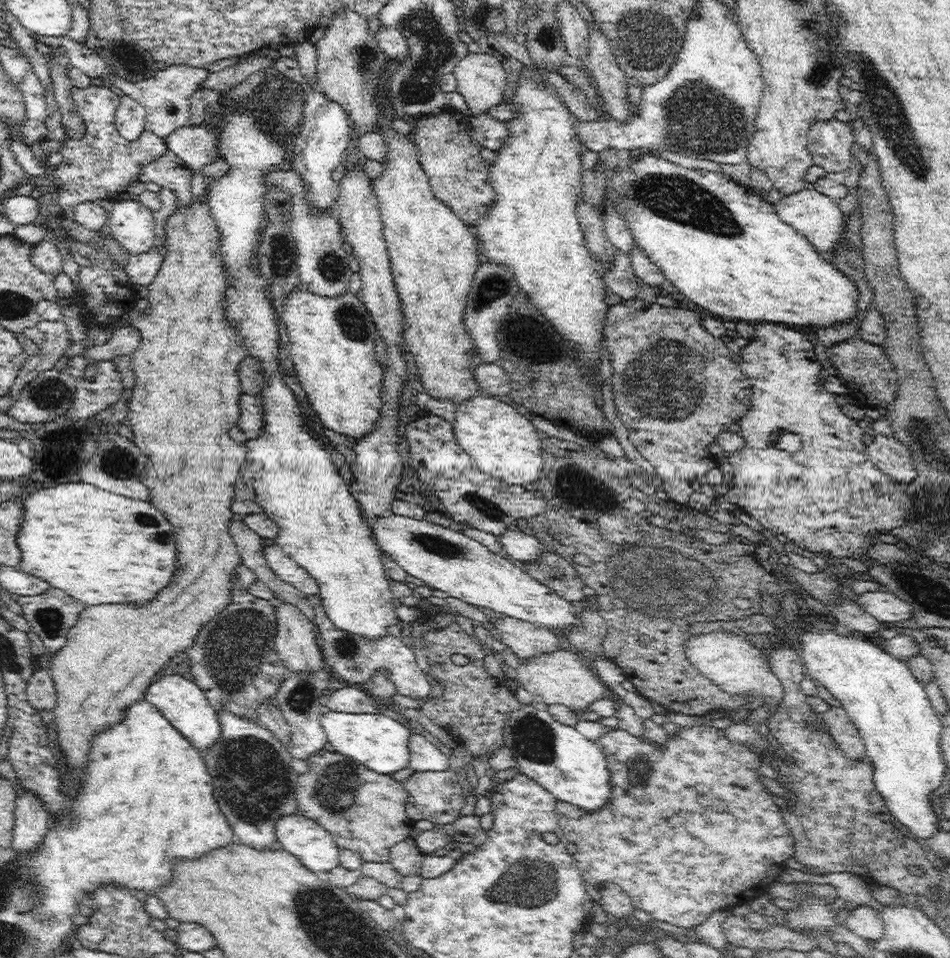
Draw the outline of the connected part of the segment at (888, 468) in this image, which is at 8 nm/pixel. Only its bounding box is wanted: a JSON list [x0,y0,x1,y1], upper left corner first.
[865,434,916,482]

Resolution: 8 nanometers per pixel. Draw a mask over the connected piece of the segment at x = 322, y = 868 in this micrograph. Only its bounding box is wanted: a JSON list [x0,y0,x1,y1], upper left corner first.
[276,814,339,874]

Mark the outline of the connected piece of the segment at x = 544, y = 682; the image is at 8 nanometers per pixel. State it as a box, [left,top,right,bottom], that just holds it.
[517,645,606,712]

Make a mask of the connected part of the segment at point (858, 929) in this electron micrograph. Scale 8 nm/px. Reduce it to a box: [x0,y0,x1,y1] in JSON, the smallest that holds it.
[845,906,884,942]

